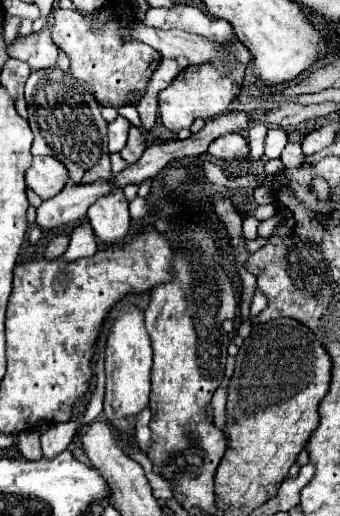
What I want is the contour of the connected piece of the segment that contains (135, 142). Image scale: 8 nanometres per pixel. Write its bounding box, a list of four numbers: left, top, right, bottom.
[121,126,147,164]

